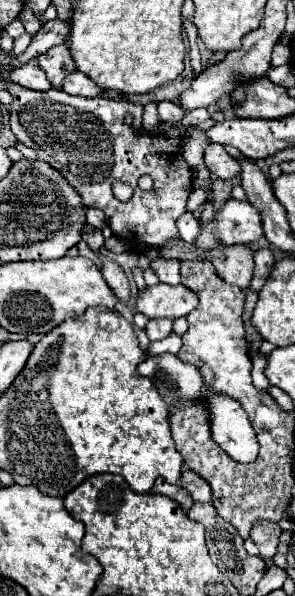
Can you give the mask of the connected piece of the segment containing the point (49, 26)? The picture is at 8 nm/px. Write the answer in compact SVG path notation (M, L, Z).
M56 18L56 20L46 22L46 26L42 26L42 28L38 30L38 34L32 38L30 46L26 48L26 52L24 52L22 56L18 56L16 60L20 60L22 64L26 64L28 60L44 54L48 48L66 42L68 30L70 30L70 22L66 22L66 20Z

